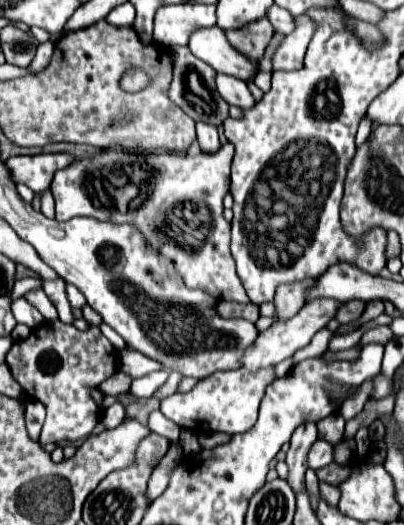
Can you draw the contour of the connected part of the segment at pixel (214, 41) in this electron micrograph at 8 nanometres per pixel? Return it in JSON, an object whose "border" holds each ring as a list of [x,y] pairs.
{"border":[[[217,25],[195,29],[189,37],[189,49],[195,57],[209,63],[217,73],[227,73],[243,81],[253,75],[255,67],[227,43],[223,31]]]}

